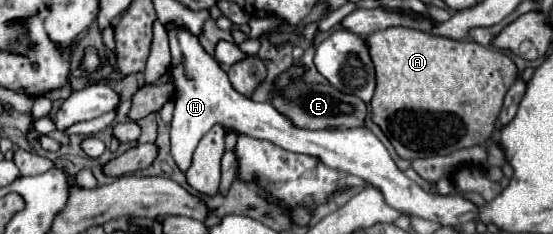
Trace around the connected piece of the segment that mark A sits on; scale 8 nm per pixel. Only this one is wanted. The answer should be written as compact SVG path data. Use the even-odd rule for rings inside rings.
M402 26L378 30L370 34L366 42L370 44L370 56L376 66L376 92L370 102L372 120L386 132L402 158L412 160L432 154L448 154L484 144L492 138L502 100L518 78L518 68L510 56L476 42L452 40Z

